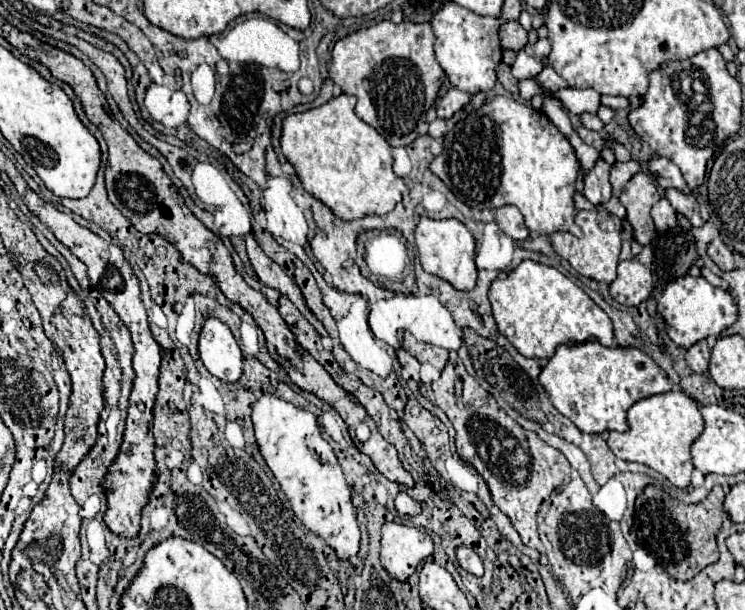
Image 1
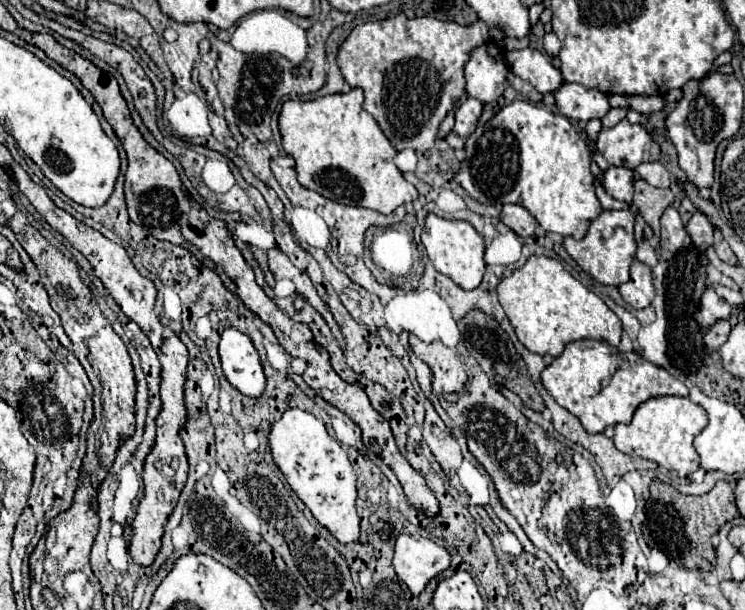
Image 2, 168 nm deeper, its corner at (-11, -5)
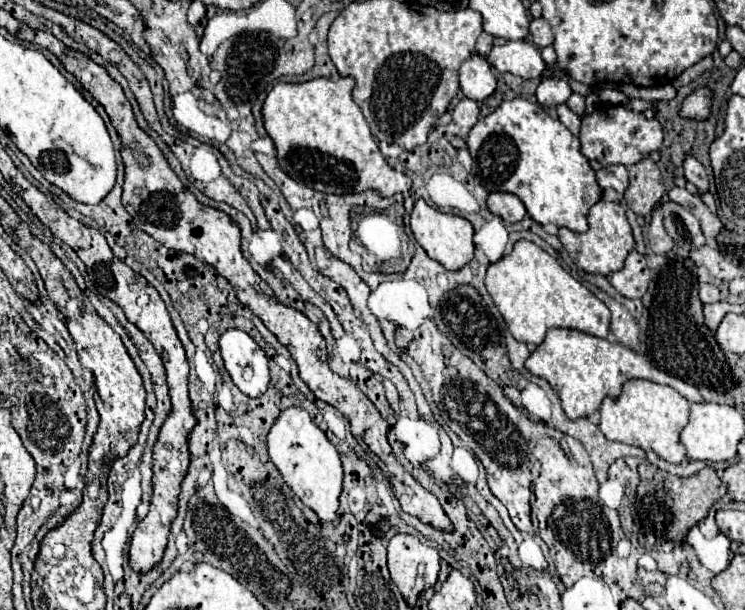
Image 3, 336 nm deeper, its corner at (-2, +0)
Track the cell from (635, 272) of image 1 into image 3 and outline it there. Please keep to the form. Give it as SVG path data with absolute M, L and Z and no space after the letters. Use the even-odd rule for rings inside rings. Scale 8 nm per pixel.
M632 250L624 262L624 268L610 274L610 284L626 298L642 298L650 282L650 270L642 254Z

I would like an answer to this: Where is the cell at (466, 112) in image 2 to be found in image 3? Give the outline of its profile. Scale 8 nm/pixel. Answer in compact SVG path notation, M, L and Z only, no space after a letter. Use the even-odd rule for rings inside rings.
M462 98L454 108L452 122L446 126L446 130L454 136L466 138L466 134L472 130L476 122L478 122L478 104L470 98Z

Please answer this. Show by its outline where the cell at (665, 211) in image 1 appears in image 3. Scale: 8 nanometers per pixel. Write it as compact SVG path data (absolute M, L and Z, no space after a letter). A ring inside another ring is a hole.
M658 206L652 214L652 222L650 222L650 228L648 228L648 240L650 240L650 246L652 246L654 254L666 254L674 246L672 238L668 236L668 232L664 228L662 206Z

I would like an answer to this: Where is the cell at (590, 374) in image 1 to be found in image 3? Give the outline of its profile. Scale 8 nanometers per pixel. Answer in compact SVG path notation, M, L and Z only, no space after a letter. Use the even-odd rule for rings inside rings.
M552 328L544 342L530 354L526 360L526 370L544 378L554 392L558 394L562 408L570 420L578 420L584 416L590 416L596 412L606 396L618 398L622 394L622 386L628 380L650 380L658 384L672 386L678 390L688 402L704 402L696 386L682 382L680 378L674 378L656 366L652 366L644 356L636 354L634 350L622 346L622 344L610 344L604 338L596 338L590 334L584 334L580 330L568 330L568 328Z

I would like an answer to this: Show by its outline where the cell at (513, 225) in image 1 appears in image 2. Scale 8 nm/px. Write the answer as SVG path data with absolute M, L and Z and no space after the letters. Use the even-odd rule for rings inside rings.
M503 205L501 221L519 237L531 237L537 227L535 217L523 205Z

